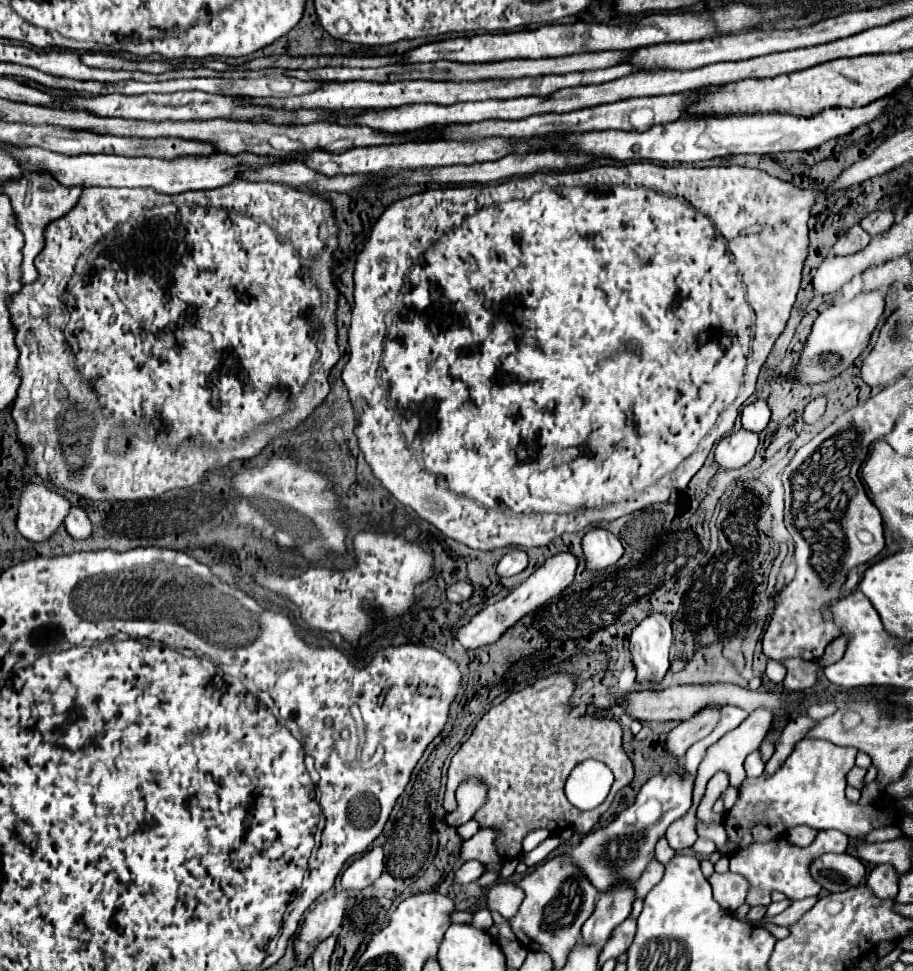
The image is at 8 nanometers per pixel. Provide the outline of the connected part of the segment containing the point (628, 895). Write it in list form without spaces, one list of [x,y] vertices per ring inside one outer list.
[[[618,887],[618,891],[610,893],[600,893],[596,911],[582,927],[582,943],[598,945],[598,949],[602,949],[612,937],[612,931],[630,917],[632,901],[634,891],[626,891],[626,887]]]

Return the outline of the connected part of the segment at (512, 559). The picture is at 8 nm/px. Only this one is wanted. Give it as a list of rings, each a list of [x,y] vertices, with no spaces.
[[[510,547],[508,553],[498,561],[496,571],[500,577],[512,577],[522,569],[526,569],[526,565],[528,565],[528,555],[518,547]]]

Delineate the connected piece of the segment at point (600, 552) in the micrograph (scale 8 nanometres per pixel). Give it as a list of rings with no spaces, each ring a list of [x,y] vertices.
[[[592,527],[584,533],[582,549],[588,569],[612,567],[624,553],[620,539],[602,527]]]

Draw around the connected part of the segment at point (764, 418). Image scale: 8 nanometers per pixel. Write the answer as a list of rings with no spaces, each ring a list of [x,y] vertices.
[[[756,399],[754,403],[742,409],[742,427],[754,433],[760,433],[770,421],[770,407],[766,399]]]

